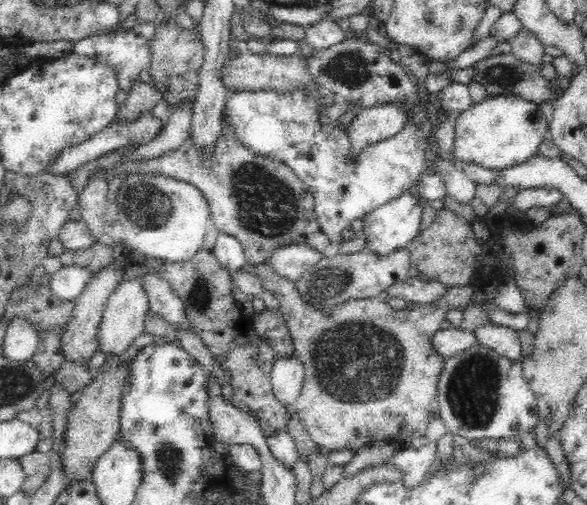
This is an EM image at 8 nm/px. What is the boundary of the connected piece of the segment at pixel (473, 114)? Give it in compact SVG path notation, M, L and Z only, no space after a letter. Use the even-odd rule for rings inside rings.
M512 94L486 97L459 113L455 118L452 158L462 165L471 164L484 169L505 170L523 164L524 161L535 156L539 144L547 133L548 123L537 103L525 101L523 98Z

